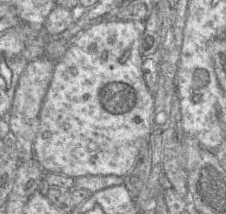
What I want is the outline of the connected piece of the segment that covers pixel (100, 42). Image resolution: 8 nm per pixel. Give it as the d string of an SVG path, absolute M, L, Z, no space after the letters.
M117 18L93 24L74 38L73 44L66 51L63 58L55 63L52 80L42 103L39 128L33 145L34 158L47 173L60 174L71 178L94 175L114 175L124 178L132 170L141 146L147 142L154 106L153 93L147 88L142 73L144 57L140 53L140 39L143 25L144 22L123 21Z

